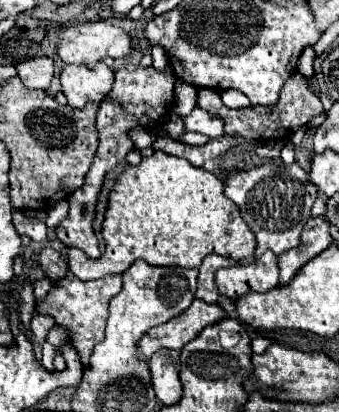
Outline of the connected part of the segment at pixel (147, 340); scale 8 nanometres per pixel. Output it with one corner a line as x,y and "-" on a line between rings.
194,299
190,309
186,309
182,317
176,317
174,321
168,321
158,329
150,329
150,333
142,337
138,347
142,349
142,355
146,359
150,359
152,353
156,353
158,349
182,349
206,325
214,325
224,317
226,313
218,303
206,303
202,299

